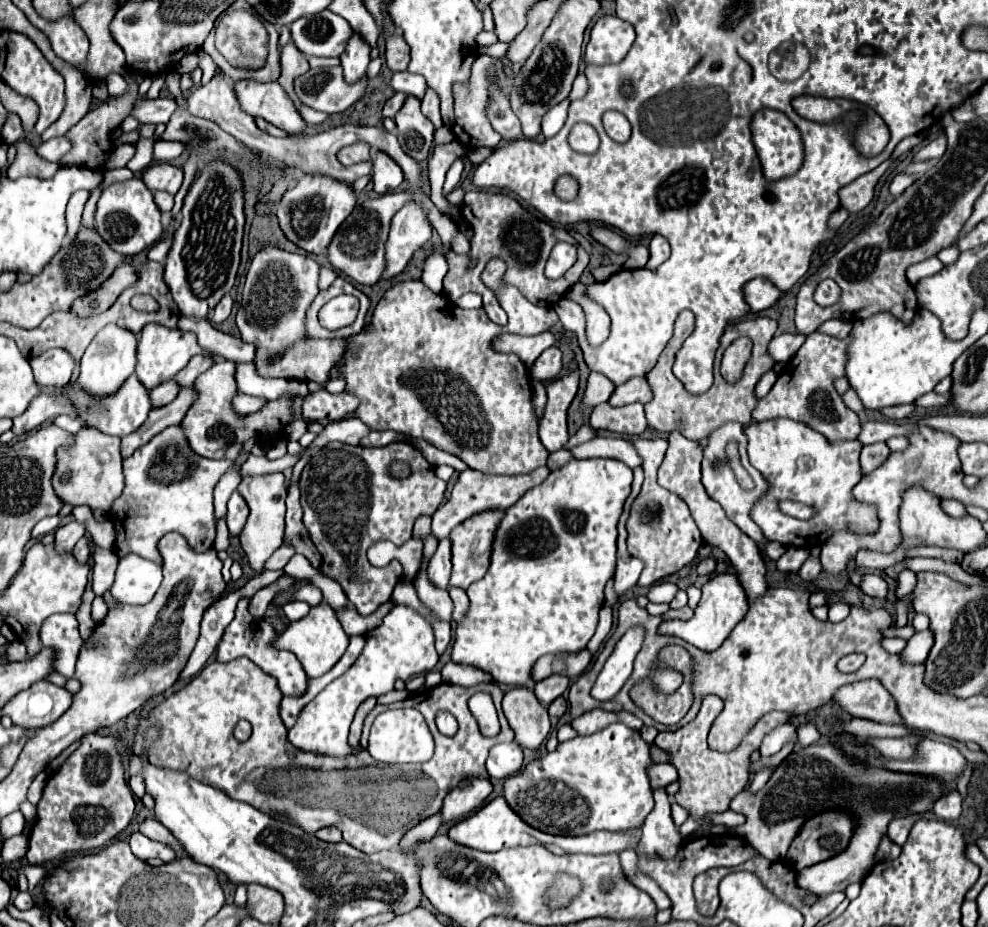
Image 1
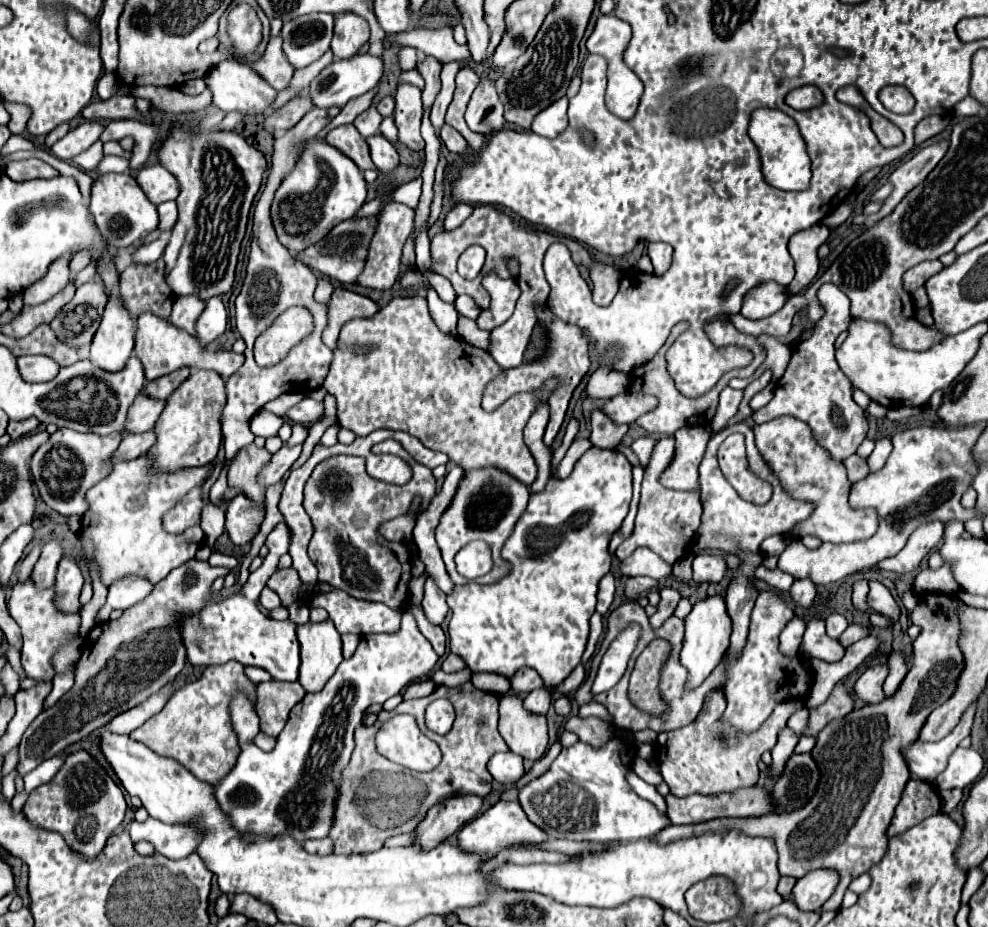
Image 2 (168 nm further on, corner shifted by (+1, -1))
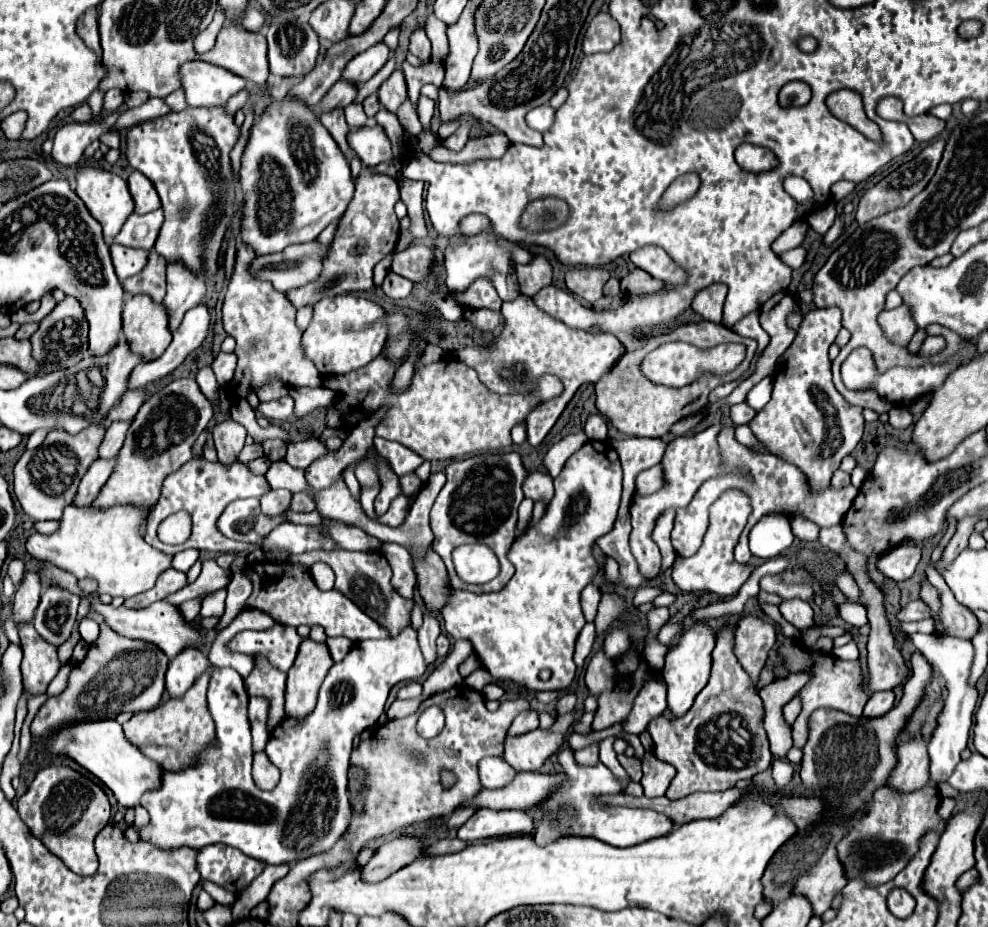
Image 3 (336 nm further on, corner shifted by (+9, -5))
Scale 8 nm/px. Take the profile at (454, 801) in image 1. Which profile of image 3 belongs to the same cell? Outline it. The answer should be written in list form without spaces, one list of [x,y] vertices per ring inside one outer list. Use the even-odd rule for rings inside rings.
[[[398,838],[388,842],[376,850],[370,862],[360,870],[360,876],[364,882],[380,882],[402,866],[418,860],[422,850],[424,846],[418,842],[418,838]]]

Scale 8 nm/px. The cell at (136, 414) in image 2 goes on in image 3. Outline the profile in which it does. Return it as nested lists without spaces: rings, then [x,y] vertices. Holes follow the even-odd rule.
[[[114,422],[108,430],[106,430],[106,436],[100,444],[100,458],[108,460],[108,458],[114,458],[118,454],[118,450],[122,448],[124,444],[124,438],[126,438],[126,430],[130,428],[130,422]]]

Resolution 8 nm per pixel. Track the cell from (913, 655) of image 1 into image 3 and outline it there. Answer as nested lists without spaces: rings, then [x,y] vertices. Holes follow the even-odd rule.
[[[894,692],[872,694],[866,708],[864,708],[864,716],[868,716],[868,718],[884,716],[888,710],[892,710],[892,706],[894,706]]]

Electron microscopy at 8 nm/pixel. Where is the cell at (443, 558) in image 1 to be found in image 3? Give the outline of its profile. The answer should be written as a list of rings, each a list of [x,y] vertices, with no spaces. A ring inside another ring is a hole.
[[[426,612],[424,614],[424,624],[418,630],[418,642],[420,642],[420,650],[424,654],[426,666],[430,666],[438,660],[438,654],[436,654],[436,638],[438,636],[440,636],[440,624],[434,618],[434,614]]]

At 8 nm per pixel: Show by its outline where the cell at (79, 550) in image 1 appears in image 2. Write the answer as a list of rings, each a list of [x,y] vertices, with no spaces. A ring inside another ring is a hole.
[[[64,556],[58,564],[56,574],[56,604],[64,612],[76,612],[80,608],[78,596],[82,590],[82,570],[80,566],[68,566],[68,556]]]

